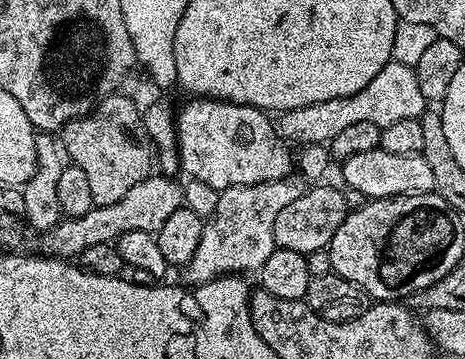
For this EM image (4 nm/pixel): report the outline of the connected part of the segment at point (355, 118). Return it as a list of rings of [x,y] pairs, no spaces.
[[[392,60],[380,68],[380,72],[376,72],[376,76],[372,76],[372,80],[368,80],[360,92],[352,92],[352,96],[340,96],[336,100],[324,100],[304,108],[281,111],[276,118],[276,129],[279,139],[290,144],[329,144],[332,136],[336,136],[343,128],[360,124],[363,120],[384,127],[396,124],[399,120],[421,118],[427,109],[428,103],[424,92],[420,92],[420,80],[416,80],[414,67]]]

